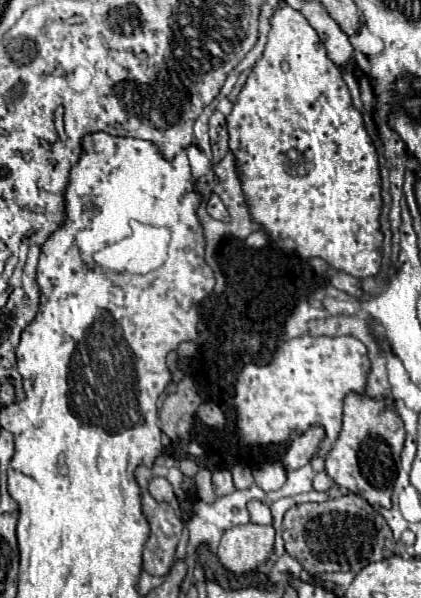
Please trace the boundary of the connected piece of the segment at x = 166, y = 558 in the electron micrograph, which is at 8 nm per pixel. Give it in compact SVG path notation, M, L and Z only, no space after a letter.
M139 466L135 470L135 478L141 486L143 512L151 526L151 534L143 552L143 570L147 570L153 576L165 576L175 560L175 548L183 532L183 522L175 516L171 504L157 502L149 494L147 486L153 478L153 472L149 468Z

